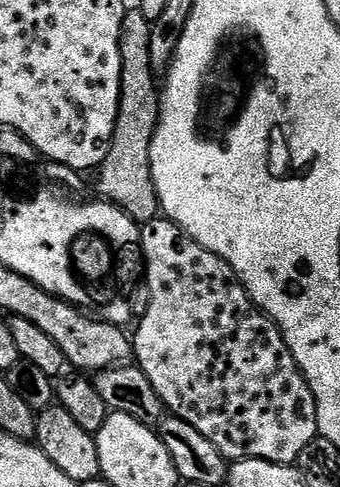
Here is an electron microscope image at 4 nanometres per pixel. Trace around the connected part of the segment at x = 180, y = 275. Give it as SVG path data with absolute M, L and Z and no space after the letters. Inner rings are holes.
M159 216L150 222L141 223L140 229L144 286L146 282L146 311L138 322L138 331L133 331L132 334L132 354L138 369L144 372L144 376L148 376L148 380L152 380L152 388L156 388L156 396L160 396L163 407L173 417L192 424L192 428L196 428L200 436L212 440L212 444L216 444L216 448L228 460L259 458L281 466L294 466L300 452L304 452L304 448L308 448L308 444L312 444L312 440L319 437L318 421L310 386L306 382L306 377L302 375L302 369L296 364L284 336L278 331L278 326L254 305L249 292L242 287L242 283L234 275L234 269L223 258L208 252L208 248L204 248L199 242L188 237L175 222L171 222L165 216Z

